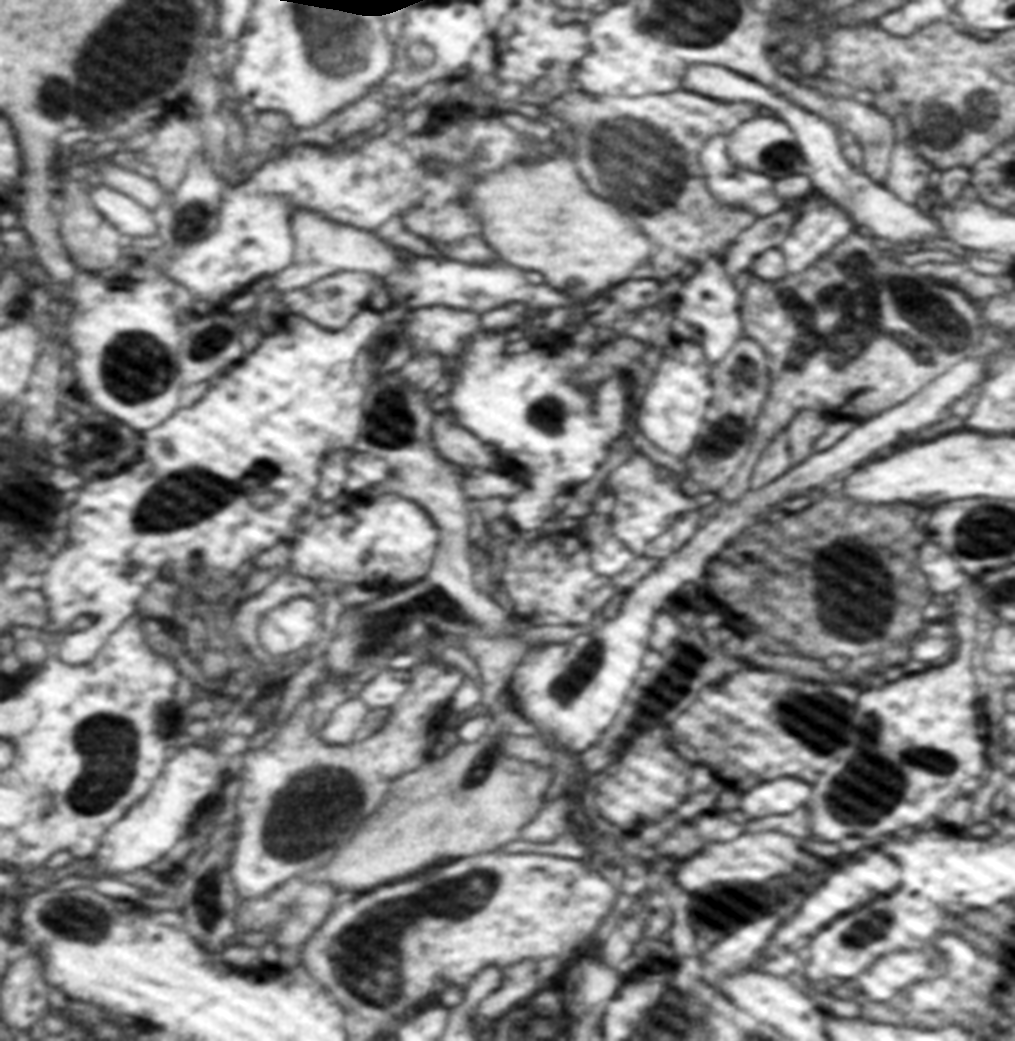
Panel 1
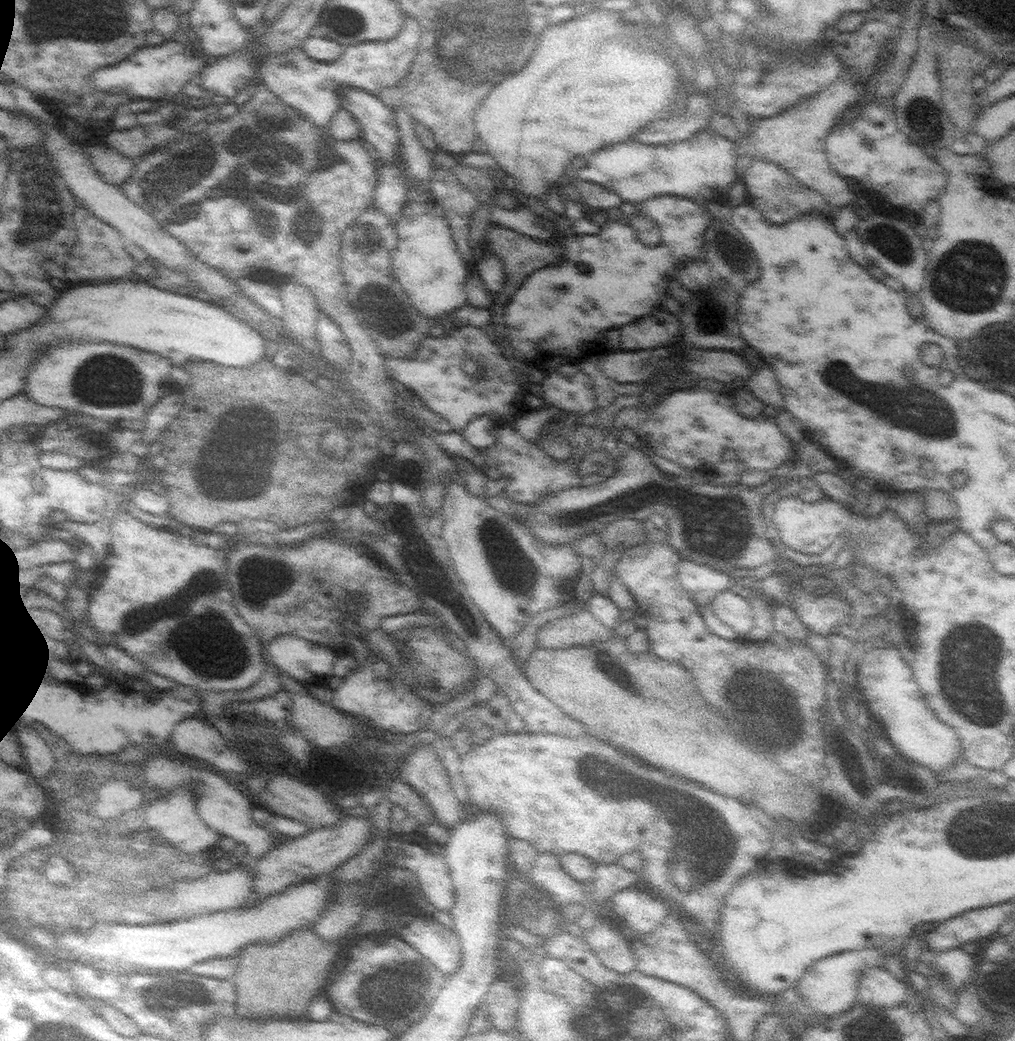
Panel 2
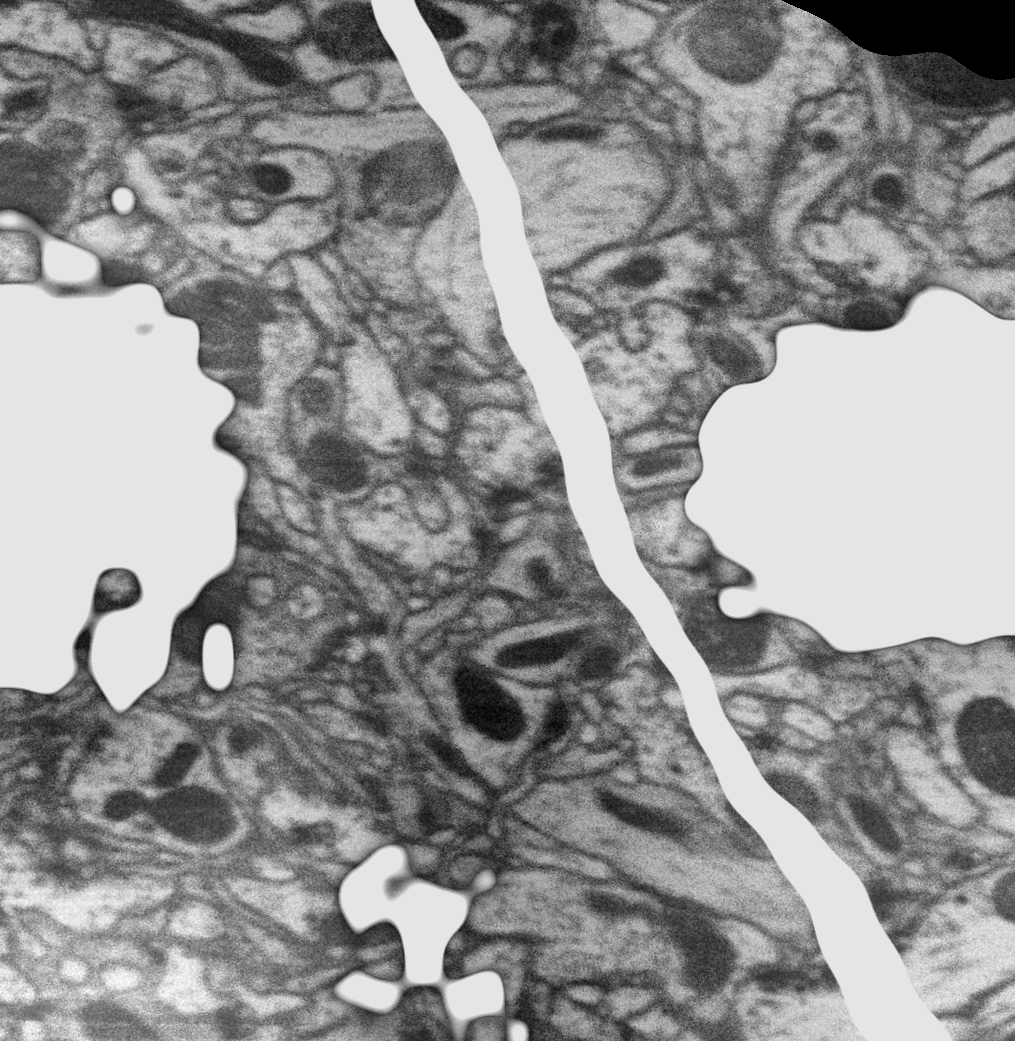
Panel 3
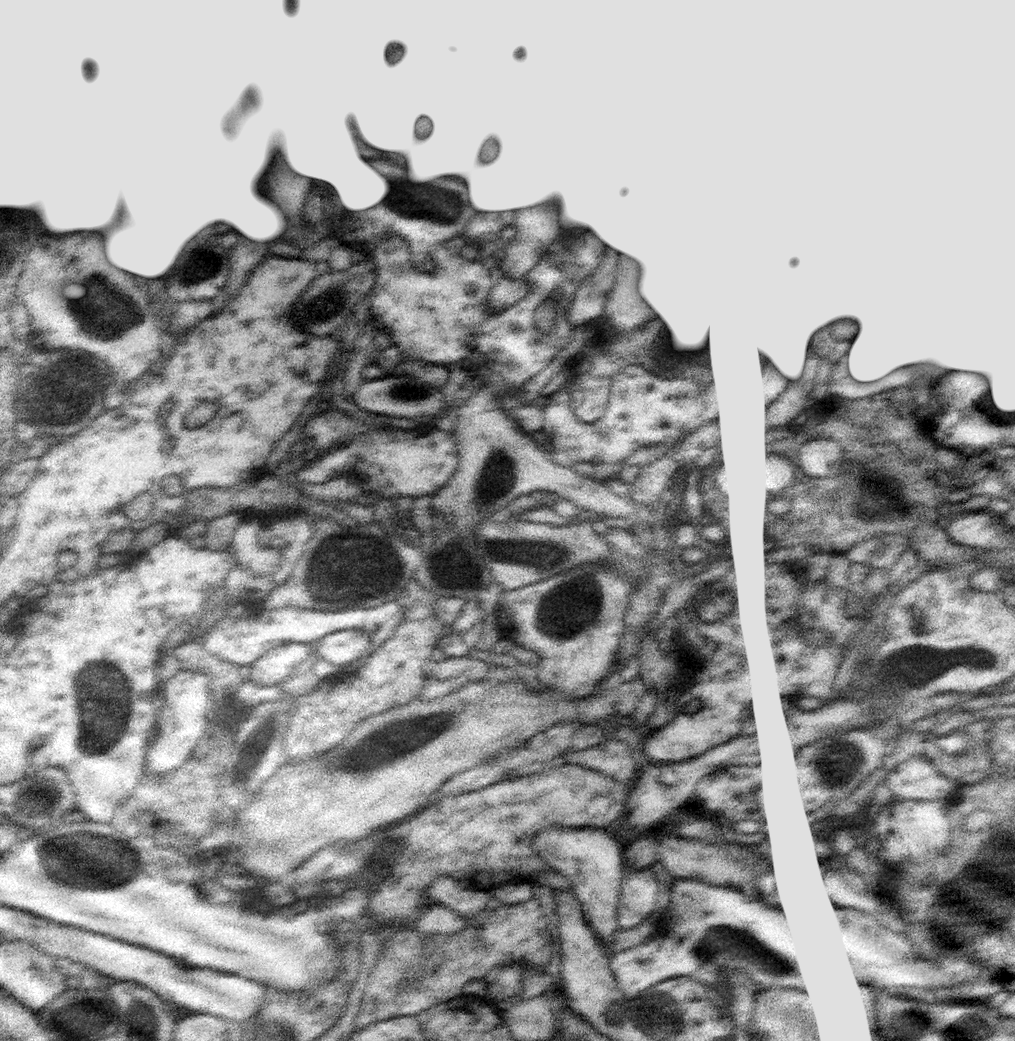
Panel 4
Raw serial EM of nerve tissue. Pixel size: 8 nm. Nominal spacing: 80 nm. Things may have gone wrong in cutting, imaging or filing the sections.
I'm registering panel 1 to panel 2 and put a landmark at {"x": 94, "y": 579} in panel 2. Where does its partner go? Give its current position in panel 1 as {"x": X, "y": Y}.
{"x": 990, "y": 729}

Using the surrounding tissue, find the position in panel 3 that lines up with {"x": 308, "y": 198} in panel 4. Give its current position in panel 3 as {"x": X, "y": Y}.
{"x": 745, "y": 259}

